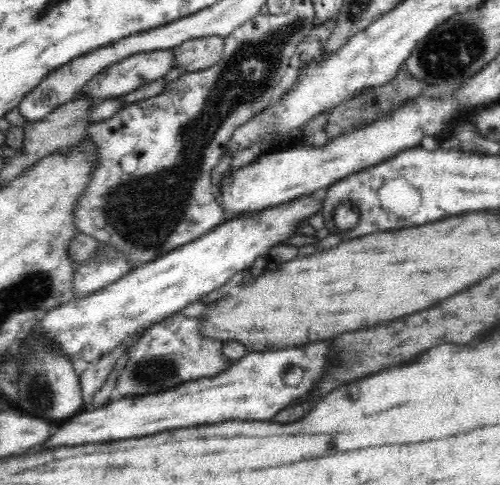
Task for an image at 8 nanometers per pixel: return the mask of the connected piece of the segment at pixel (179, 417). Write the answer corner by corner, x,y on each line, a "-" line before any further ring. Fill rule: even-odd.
316,342
304,348
248,354
240,358
240,362
232,366
232,370
216,378
188,382
164,394
152,394
142,398
114,397
111,403
98,409
90,408
86,414
80,414
72,418
68,424
60,426
58,432
54,432
42,444
42,448
118,442
118,440
130,440
130,438
144,438
144,436
160,434
166,430
208,426
208,424
218,424
228,420
242,420
242,422
270,420
274,412
304,400
308,392
313,390
323,374
324,364
328,358
328,346
330,342
-
288,364
298,366
302,370
302,382
298,382
294,388
288,388
288,384
284,384
284,378
282,378

